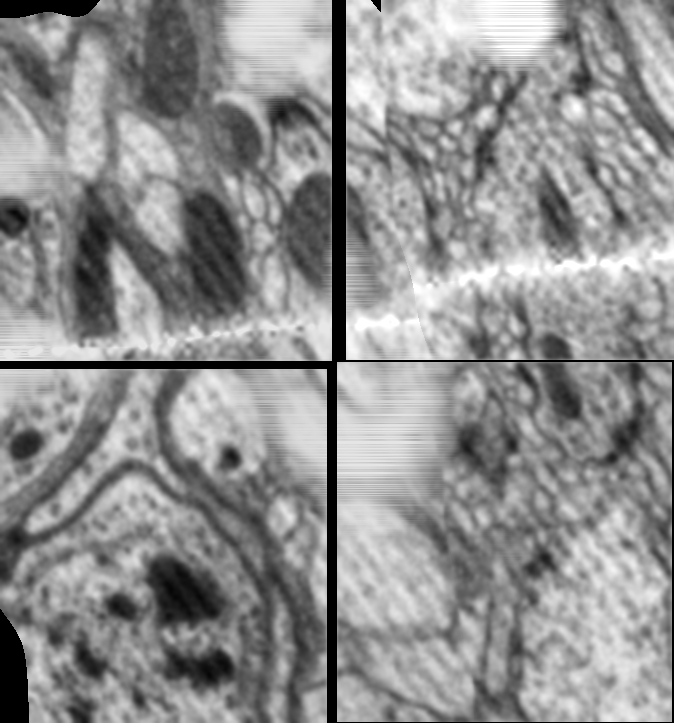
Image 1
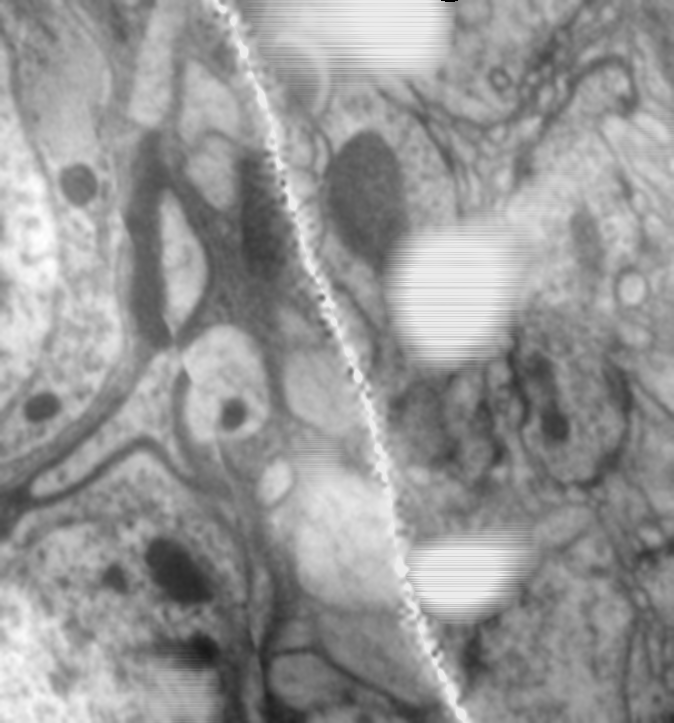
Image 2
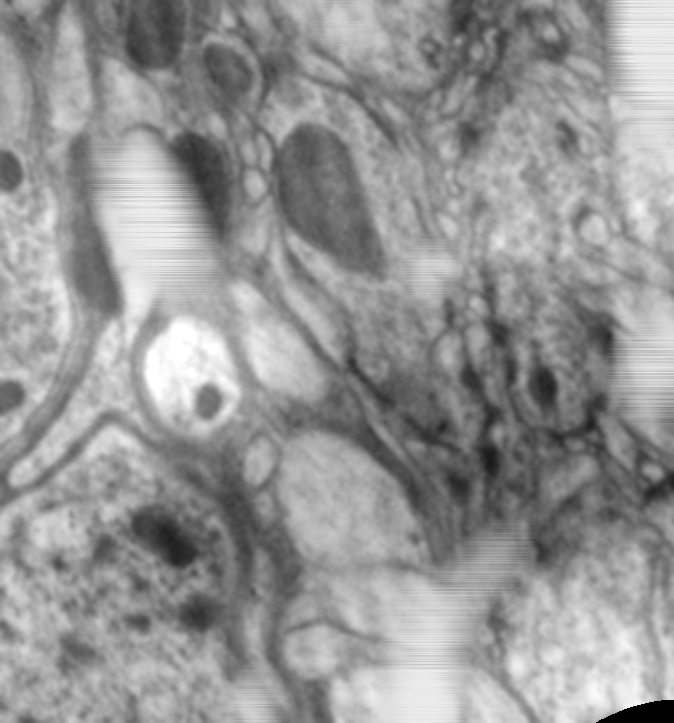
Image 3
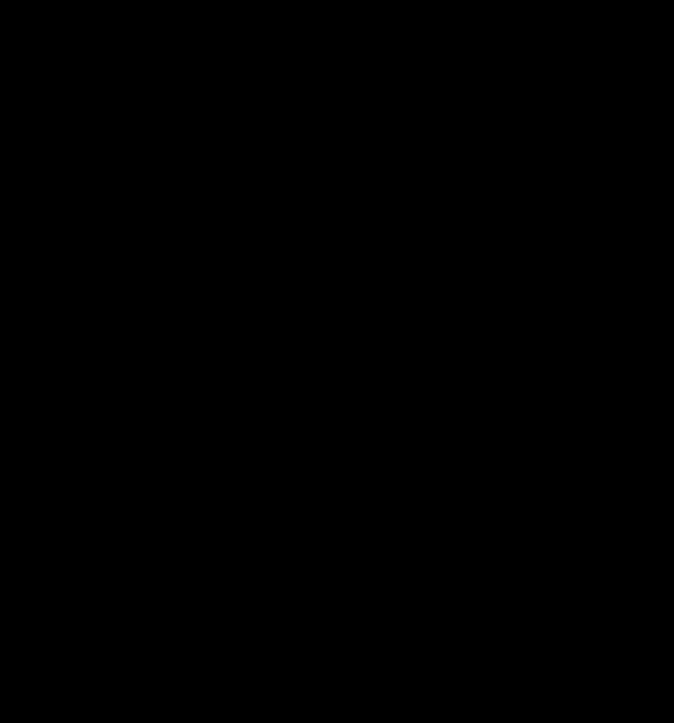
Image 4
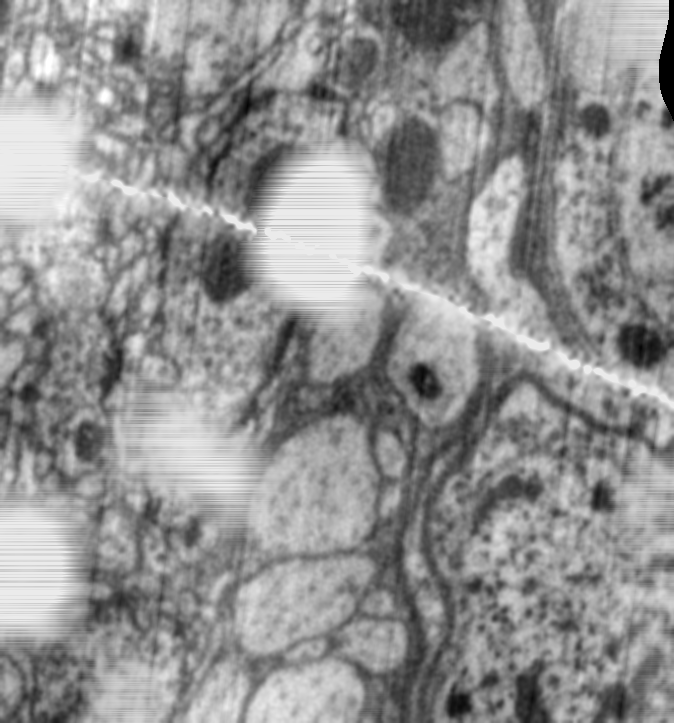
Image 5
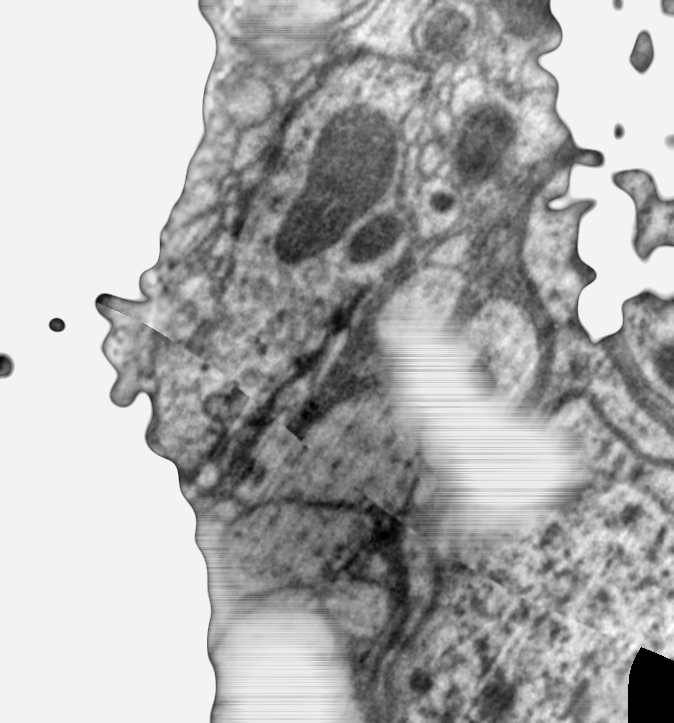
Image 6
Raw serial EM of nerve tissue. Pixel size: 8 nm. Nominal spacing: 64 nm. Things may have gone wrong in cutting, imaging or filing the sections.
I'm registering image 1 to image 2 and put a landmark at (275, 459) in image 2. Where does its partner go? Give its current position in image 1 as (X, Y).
(277, 496)

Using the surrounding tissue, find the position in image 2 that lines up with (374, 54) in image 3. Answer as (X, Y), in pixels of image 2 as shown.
(445, 77)

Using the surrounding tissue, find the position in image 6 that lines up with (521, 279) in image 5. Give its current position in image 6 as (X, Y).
(570, 278)

